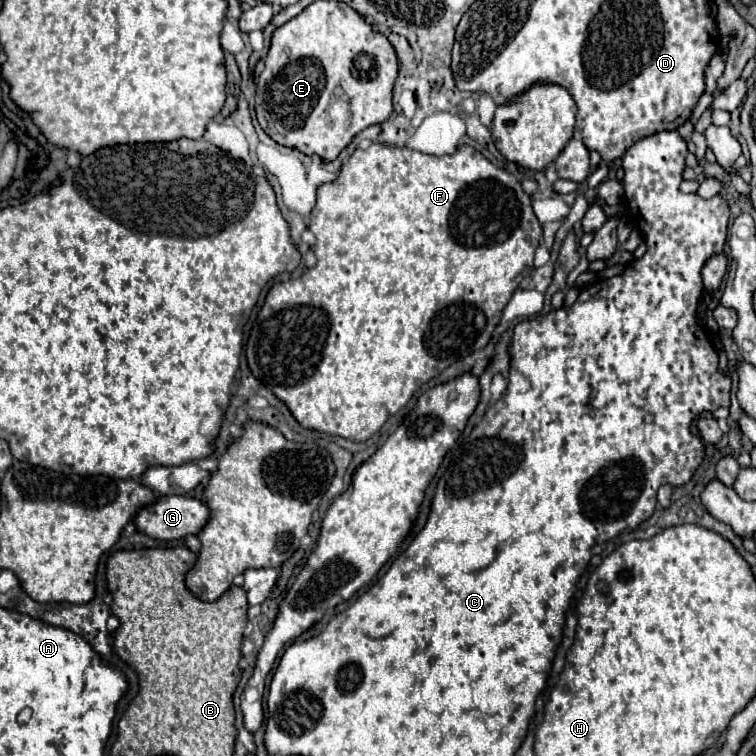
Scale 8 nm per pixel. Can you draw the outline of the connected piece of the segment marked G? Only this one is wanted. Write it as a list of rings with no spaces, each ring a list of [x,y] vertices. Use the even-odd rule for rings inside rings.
[[[160,496],[134,516],[134,524],[138,532],[152,538],[180,540],[186,534],[196,534],[208,516],[208,506],[192,496]]]

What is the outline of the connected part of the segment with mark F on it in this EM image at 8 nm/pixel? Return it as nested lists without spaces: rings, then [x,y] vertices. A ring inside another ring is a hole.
[[[370,144],[364,150],[358,148],[340,168],[338,178],[318,188],[316,206],[308,216],[308,230],[316,236],[312,252],[318,262],[300,278],[278,282],[268,290],[246,340],[246,360],[254,378],[258,378],[276,394],[278,400],[288,406],[302,428],[342,436],[354,442],[366,442],[392,414],[406,406],[406,402],[420,390],[422,384],[438,376],[456,360],[484,348],[490,342],[492,330],[502,318],[504,306],[512,298],[514,290],[522,284],[522,280],[526,280],[534,270],[532,260],[542,236],[542,226],[532,212],[532,200],[522,190],[520,182],[506,170],[490,164],[472,146],[462,146],[456,154],[450,156],[430,156],[418,150],[396,146],[390,148],[384,144]]]

